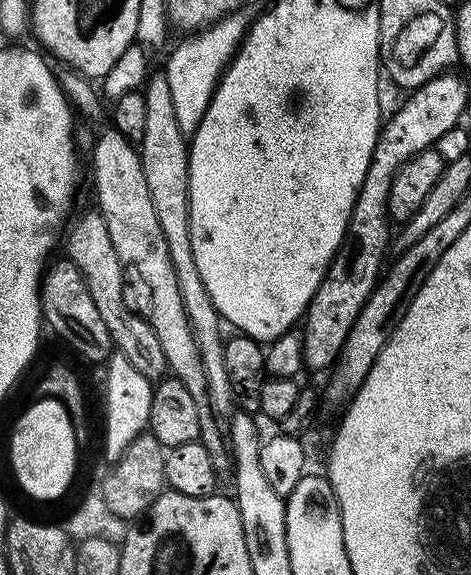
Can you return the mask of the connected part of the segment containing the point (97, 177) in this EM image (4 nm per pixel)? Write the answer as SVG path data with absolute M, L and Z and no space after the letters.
M107 128L96 138L92 146L92 186L96 189L95 209L103 216L106 232L110 232L110 244L114 244L114 252L118 252L118 260L124 269L125 283L136 293L140 301L139 313L144 321L150 324L154 336L158 336L158 344L162 344L162 356L166 356L166 364L171 377L182 380L183 386L189 390L194 399L194 408L198 408L200 421L200 437L198 441L210 454L210 460L218 472L224 472L230 466L230 448L226 443L226 434L219 426L218 415L212 411L208 399L206 384L206 368L202 368L202 356L198 352L198 344L194 340L194 332L190 328L190 320L186 316L186 308L182 305L182 296L178 293L178 280L174 276L174 264L170 264L170 250L166 248L166 236L162 236L162 224L158 224L158 215L154 212L154 200L150 200L150 188L146 188L146 176L142 172L140 151L133 143L128 142L115 128Z

